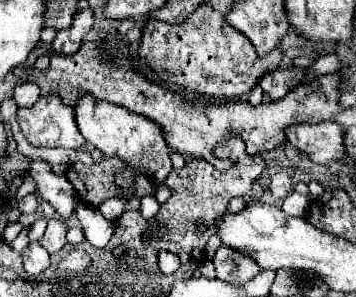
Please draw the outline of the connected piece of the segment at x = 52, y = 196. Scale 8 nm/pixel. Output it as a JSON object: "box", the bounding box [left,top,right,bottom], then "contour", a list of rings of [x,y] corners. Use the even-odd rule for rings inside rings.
{"box":[28,160,78,218],"contour":[[[32,160],[28,168],[28,176],[32,176],[38,186],[36,194],[42,200],[50,202],[50,206],[56,210],[60,218],[68,218],[76,210],[78,196],[76,196],[74,186],[64,176],[52,174],[48,162]]]}

